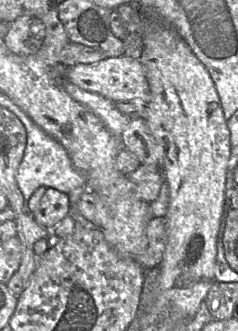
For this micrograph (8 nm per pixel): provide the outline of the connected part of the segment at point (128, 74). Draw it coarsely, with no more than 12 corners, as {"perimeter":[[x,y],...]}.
{"perimeter":[[139,59],[68,68],[67,80],[112,102],[150,101]]}

